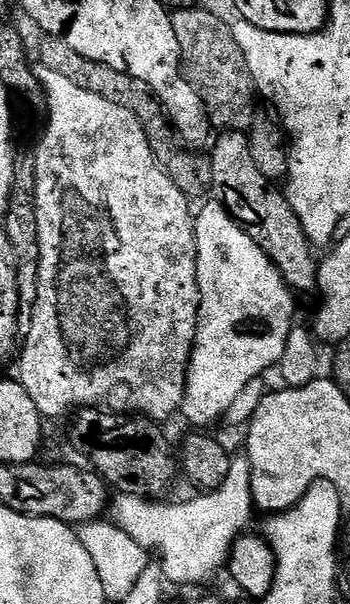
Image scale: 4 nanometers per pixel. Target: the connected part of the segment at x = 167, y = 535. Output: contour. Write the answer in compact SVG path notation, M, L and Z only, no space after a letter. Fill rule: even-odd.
M234 457L231 472L227 472L227 480L223 480L221 487L196 496L178 506L157 506L161 504L130 494L117 494L111 502L112 521L135 544L161 557L161 573L166 583L172 585L174 582L177 586L197 586L207 581L220 566L222 569L228 563L234 542L248 531L245 529L255 515L248 457Z

